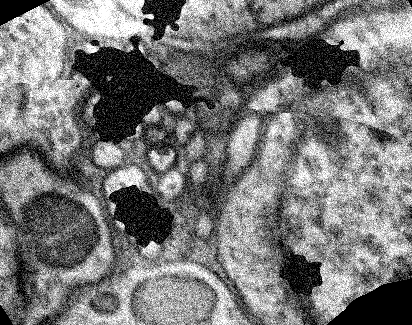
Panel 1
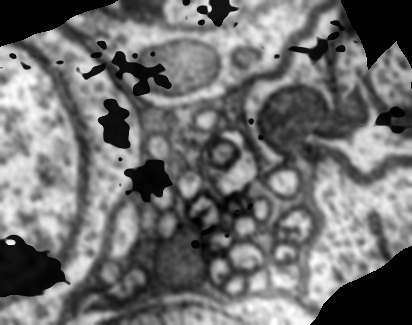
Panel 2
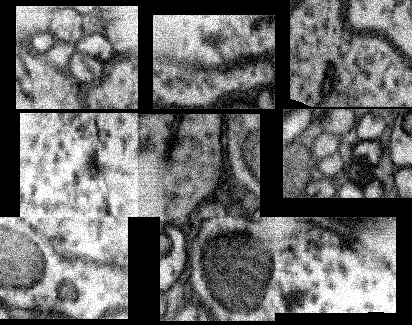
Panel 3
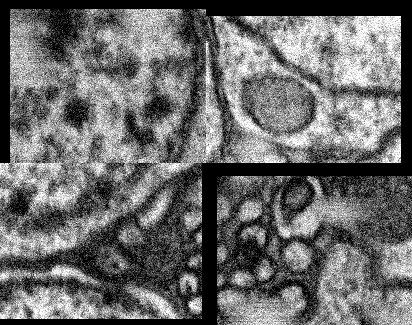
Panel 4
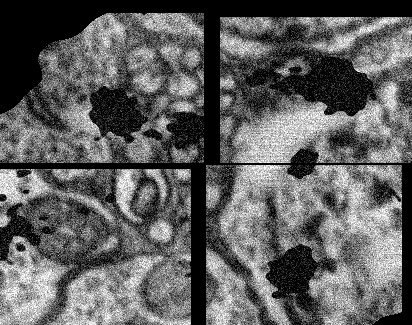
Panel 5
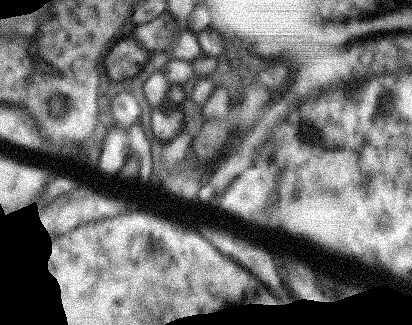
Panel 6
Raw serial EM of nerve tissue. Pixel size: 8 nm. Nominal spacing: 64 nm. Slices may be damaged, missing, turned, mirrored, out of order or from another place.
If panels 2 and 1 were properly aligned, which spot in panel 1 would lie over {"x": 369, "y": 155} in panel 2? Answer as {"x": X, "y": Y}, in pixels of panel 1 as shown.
{"x": 21, "y": 172}

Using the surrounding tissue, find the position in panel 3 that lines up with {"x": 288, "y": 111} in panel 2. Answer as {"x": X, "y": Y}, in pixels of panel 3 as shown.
{"x": 236, "y": 253}

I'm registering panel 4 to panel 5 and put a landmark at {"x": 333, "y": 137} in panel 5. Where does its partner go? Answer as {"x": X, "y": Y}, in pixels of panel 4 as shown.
{"x": 106, "y": 187}

